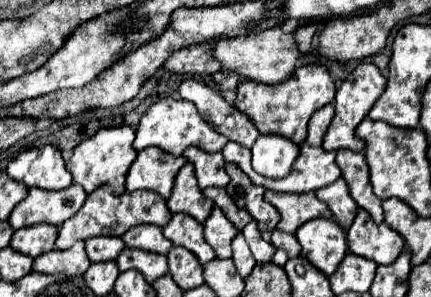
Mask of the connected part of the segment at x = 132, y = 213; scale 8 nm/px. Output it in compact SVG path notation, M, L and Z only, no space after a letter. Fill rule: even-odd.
M102 185L87 194L85 205L79 209L77 215L73 215L71 219L67 219L57 233L57 241L55 247L57 249L69 249L75 241L85 241L97 235L123 235L129 227L141 225L141 223L149 223L149 225L157 225L163 227L167 225L171 219L171 213L167 209L167 203L161 195L153 193L153 191L133 191L133 193L123 193L119 197L115 197L113 187L109 189L109 185Z

